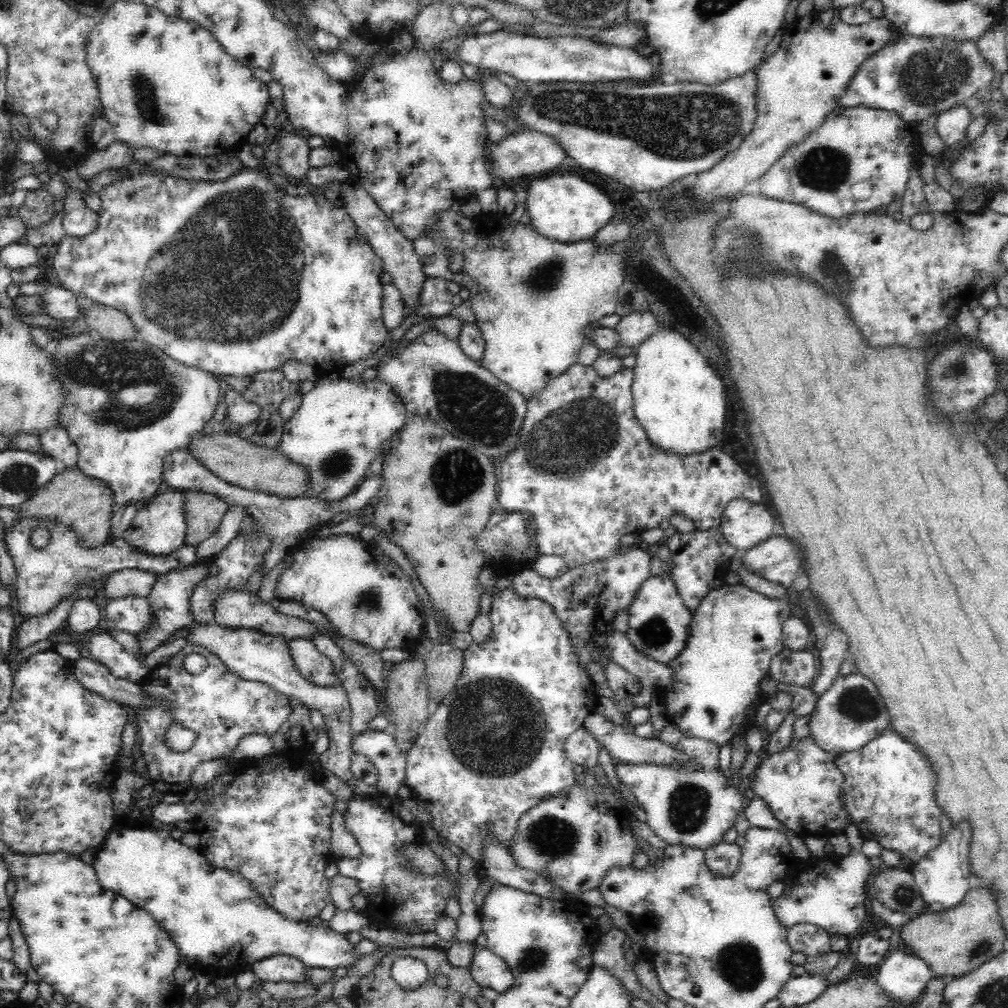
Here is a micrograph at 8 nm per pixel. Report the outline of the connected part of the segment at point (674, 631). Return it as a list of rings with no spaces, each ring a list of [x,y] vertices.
[[[650,575],[626,609],[629,615],[624,637],[640,655],[654,659],[656,663],[667,664],[681,654],[688,642],[692,612],[683,605],[671,575]]]

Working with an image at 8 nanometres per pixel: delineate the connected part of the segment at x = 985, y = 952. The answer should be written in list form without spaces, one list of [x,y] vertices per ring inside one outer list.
[[[981,885],[973,886],[966,893],[964,900],[954,908],[939,913],[924,912],[895,928],[895,931],[895,937],[904,950],[921,958],[930,967],[934,977],[950,976],[950,980],[952,978],[958,980],[977,970],[976,968],[982,966],[990,958],[998,956],[1007,947],[1005,927],[1001,923],[1000,912],[997,909],[996,894],[992,892],[992,889]]]

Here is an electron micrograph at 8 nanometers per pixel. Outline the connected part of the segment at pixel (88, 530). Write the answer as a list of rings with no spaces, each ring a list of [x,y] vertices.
[[[68,466],[62,473],[55,474],[30,500],[20,506],[23,519],[54,520],[58,524],[74,526],[73,531],[83,547],[94,548],[111,540],[111,520],[117,510],[111,488],[102,480],[87,478],[78,466]]]

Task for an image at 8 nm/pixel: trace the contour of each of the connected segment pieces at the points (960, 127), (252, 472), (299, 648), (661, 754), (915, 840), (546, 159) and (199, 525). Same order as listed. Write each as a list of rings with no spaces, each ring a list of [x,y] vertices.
[[[966,106],[954,107],[937,114],[935,129],[940,134],[940,138],[946,144],[952,144],[952,149],[954,149],[956,142],[964,138],[966,128],[970,123],[970,112],[966,110]]]
[[[214,432],[208,436],[195,433],[188,441],[186,449],[208,471],[212,471],[216,476],[219,476],[220,480],[225,480],[234,486],[282,499],[303,498],[304,496],[307,472],[303,466],[288,459],[278,448],[268,448],[236,435]]]
[[[295,637],[289,639],[288,643],[294,666],[302,677],[318,687],[333,687],[334,684],[338,684],[333,661],[322,654],[311,639]]]
[[[592,712],[583,726],[596,737],[600,746],[606,746],[610,757],[616,763],[640,764],[677,764],[687,760],[682,752],[677,752],[670,744],[659,739],[642,739],[631,728],[623,729],[609,722],[599,713]]]
[[[890,727],[856,752],[835,758],[835,767],[843,775],[840,810],[848,824],[858,828],[864,841],[875,841],[882,848],[898,851],[914,864],[941,842],[942,810],[934,802],[936,776],[928,764],[921,749]]]
[[[534,130],[518,131],[518,136],[509,135],[508,138],[502,140],[500,146],[496,146],[496,148],[492,146],[488,150],[488,154],[490,154],[491,174],[494,174],[495,178],[502,178],[506,181],[518,176],[528,176],[534,172],[556,170],[564,162],[570,162],[566,151],[550,135],[544,135],[542,132]]]
[[[201,491],[185,492],[185,545],[196,548],[217,531],[229,504],[220,497]]]

